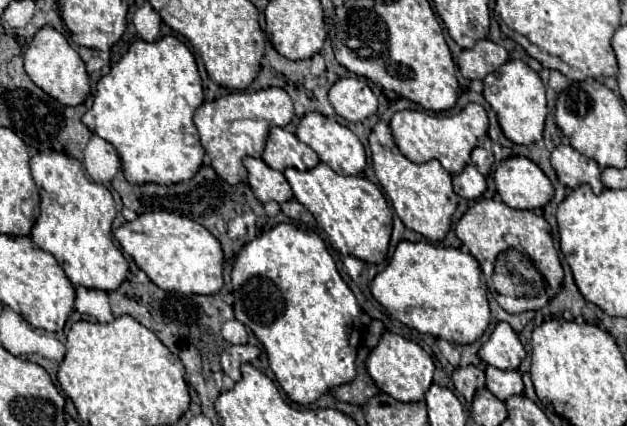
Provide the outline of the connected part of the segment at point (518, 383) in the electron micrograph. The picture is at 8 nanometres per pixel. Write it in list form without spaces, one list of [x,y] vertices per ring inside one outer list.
[[[489,365],[485,369],[485,377],[487,377],[487,389],[501,401],[509,399],[511,395],[523,393],[523,381],[519,371],[503,371]]]

